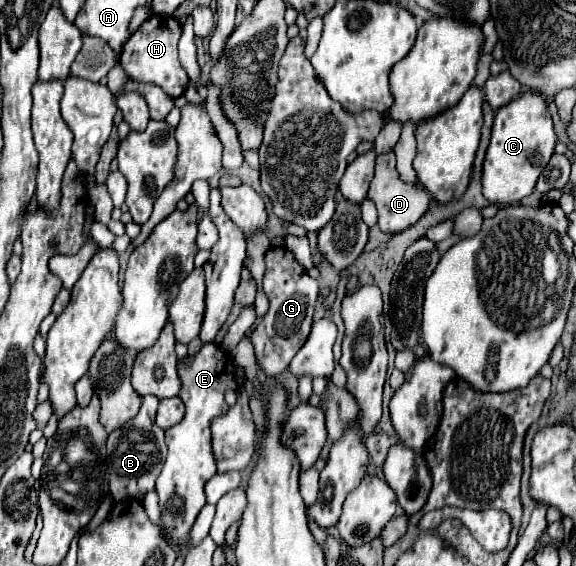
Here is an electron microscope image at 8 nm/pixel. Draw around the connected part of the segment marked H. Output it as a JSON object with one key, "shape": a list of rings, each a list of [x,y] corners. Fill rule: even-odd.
{"shape":[[[151,16],[139,26],[139,30],[133,32],[133,36],[125,42],[119,64],[127,72],[131,80],[143,82],[143,84],[155,84],[171,98],[179,98],[185,88],[189,86],[189,76],[183,70],[179,56],[177,56],[177,44],[181,38],[181,24],[173,16]]]}

